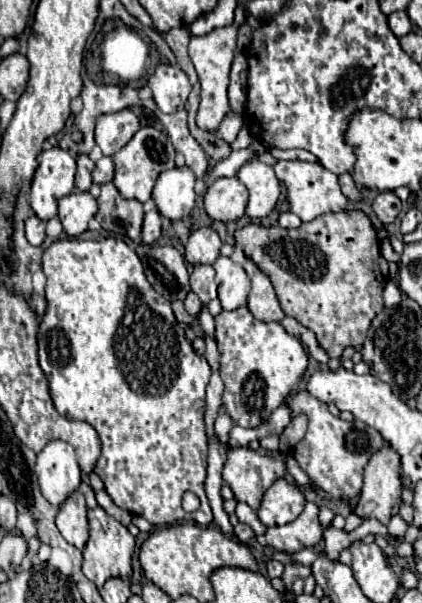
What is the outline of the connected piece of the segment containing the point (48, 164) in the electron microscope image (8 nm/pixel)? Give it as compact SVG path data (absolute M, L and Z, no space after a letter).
M52 147L38 155L38 169L30 189L30 207L48 221L56 217L58 201L72 193L76 173L76 157L60 147Z

